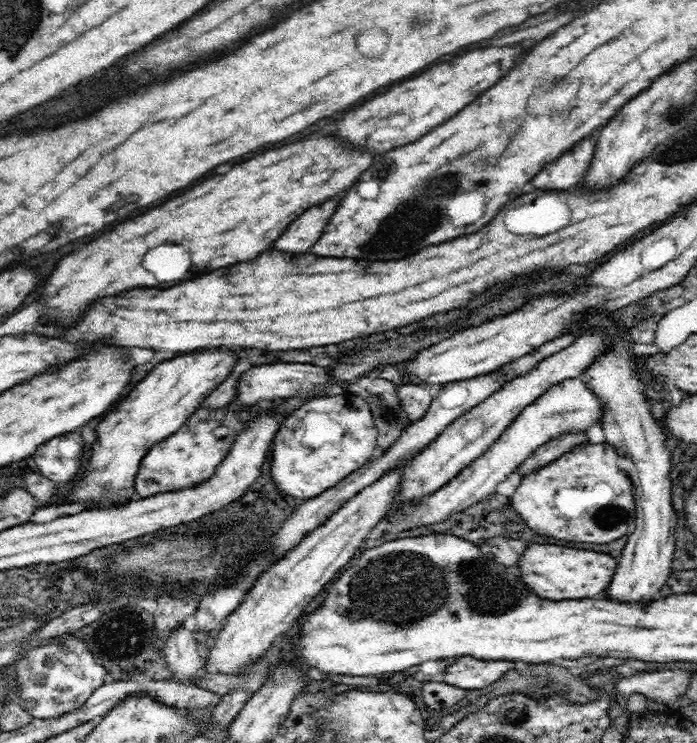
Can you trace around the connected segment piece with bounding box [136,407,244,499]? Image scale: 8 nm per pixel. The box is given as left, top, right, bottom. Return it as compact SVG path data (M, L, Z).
M200 407L172 436L156 442L144 455L136 476L136 492L143 499L158 492L174 492L198 486L200 482L208 480L216 466L230 452L243 427L240 418L232 410Z

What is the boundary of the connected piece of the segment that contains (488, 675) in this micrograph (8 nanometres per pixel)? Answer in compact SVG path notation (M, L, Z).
M460 658L456 666L450 666L450 670L444 672L443 681L471 691L485 688L502 679L508 671L514 669L514 666L512 661L486 662L476 658Z

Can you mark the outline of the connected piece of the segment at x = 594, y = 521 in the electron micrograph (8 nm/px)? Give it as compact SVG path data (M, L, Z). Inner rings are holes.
M586 441L548 466L523 475L509 502L534 532L572 542L612 542L629 535L637 518L632 481L618 468L618 453L614 445L606 442L590 444ZM556 496L568 498L570 502L560 502Z

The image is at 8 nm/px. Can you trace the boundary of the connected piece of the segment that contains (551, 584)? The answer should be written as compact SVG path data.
M532 544L524 550L522 562L518 564L522 581L530 586L540 598L551 600L598 599L606 594L614 576L618 559L606 552L580 550L554 546L554 544Z

